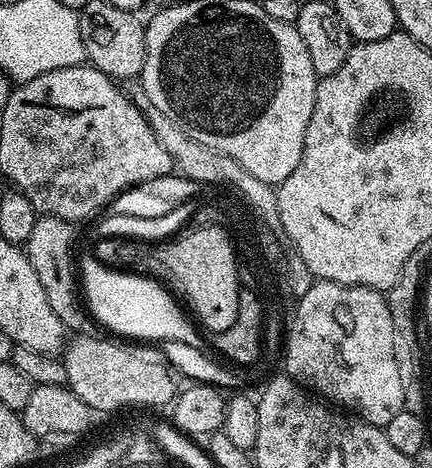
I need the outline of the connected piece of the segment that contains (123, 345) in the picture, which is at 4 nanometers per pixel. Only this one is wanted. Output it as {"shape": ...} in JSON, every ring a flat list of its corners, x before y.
{"shape":[[89,334,69,339,62,352,66,383,91,411,114,412,126,406,154,408,154,366,166,362,157,347,126,340,102,340]]}

